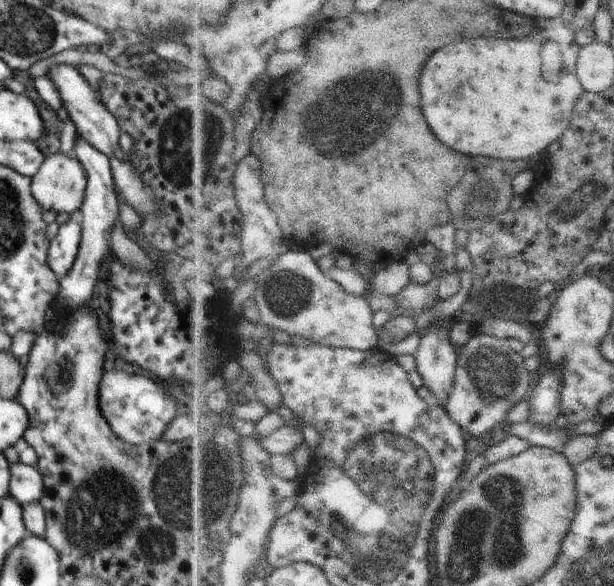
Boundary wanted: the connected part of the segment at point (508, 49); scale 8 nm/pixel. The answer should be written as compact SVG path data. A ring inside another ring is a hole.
M553 26L542 28L528 38L518 40L494 40L494 38L478 38L464 40L442 48L428 62L422 78L420 92L422 93L422 110L436 134L454 150L466 152L470 156L502 158L504 160L528 160L545 154L546 148L560 138L571 128L576 107L584 96L585 88L578 74L579 54L582 45L576 43L576 34L564 27ZM548 42L556 42L564 46L566 70L562 78L568 80L548 82L542 74L542 50Z

